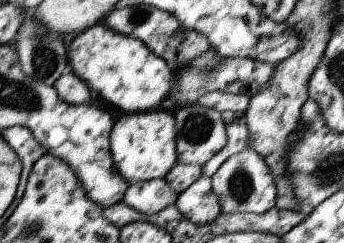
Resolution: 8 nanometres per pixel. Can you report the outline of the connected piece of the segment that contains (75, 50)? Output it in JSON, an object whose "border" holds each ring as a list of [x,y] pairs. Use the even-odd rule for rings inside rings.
{"border":[[[101,22],[80,32],[67,48],[72,72],[107,100],[107,104],[128,114],[163,108],[164,98],[174,79],[173,72],[142,40],[115,32]]]}

